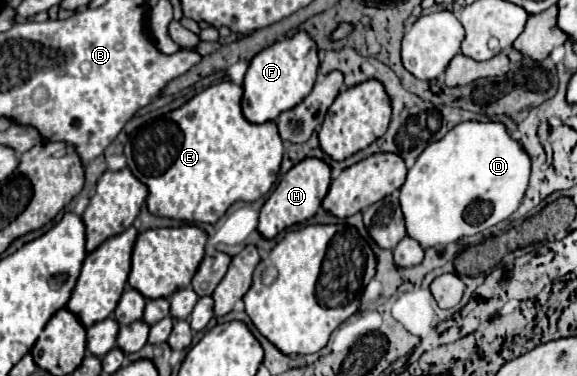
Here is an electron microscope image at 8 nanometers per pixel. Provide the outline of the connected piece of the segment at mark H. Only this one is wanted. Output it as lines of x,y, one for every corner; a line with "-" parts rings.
304,159
298,165
294,165
282,181
276,185
272,195
266,199
266,203
260,209
260,221
258,221
258,233
264,239
274,239
280,231
308,221
320,207
326,191
330,185
330,167
322,159

